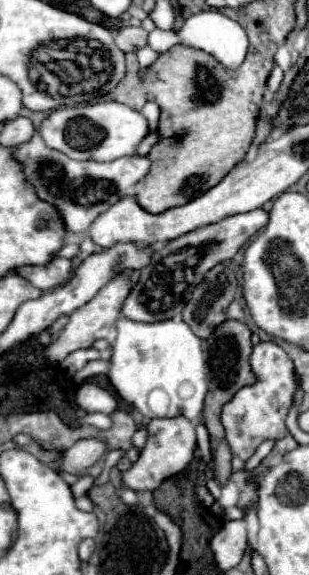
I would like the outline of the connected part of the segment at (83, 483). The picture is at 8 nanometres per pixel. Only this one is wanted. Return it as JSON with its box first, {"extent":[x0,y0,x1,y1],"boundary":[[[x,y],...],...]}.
{"extent":[72,476,94,498],"boundary":[[[80,476],[80,478],[78,478],[78,482],[76,482],[76,484],[72,484],[72,492],[74,492],[74,496],[76,496],[76,498],[84,496],[84,494],[90,490],[92,482],[94,482],[94,478],[92,478],[92,476]]]}

